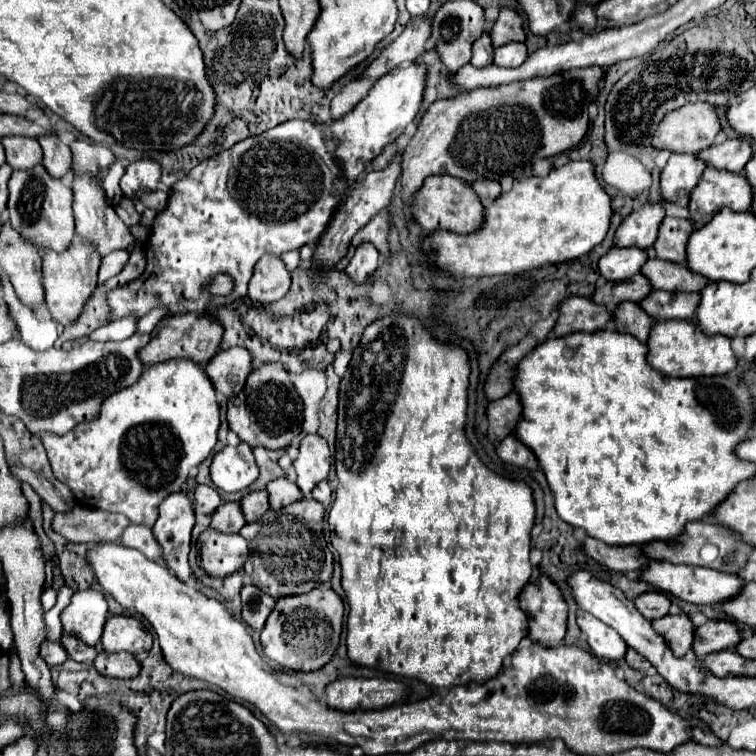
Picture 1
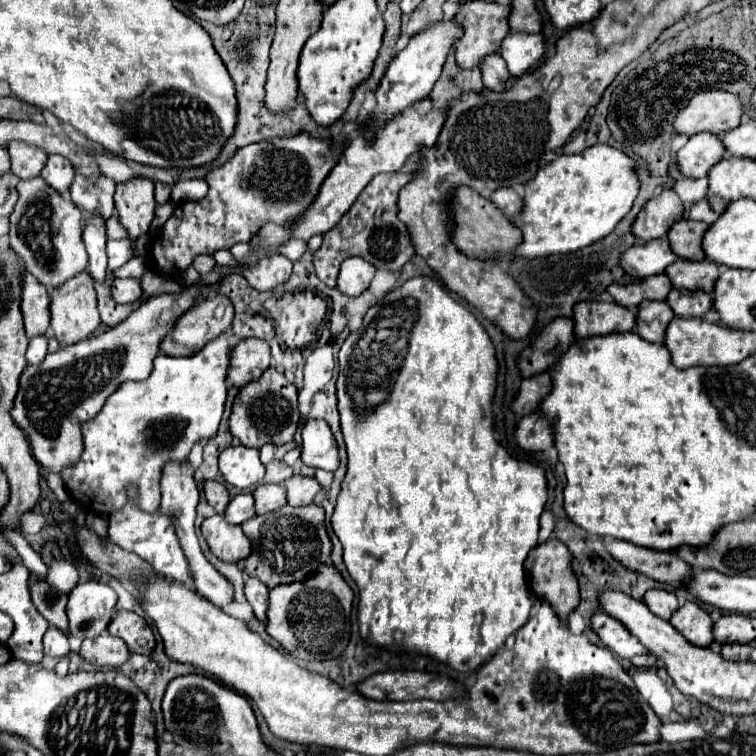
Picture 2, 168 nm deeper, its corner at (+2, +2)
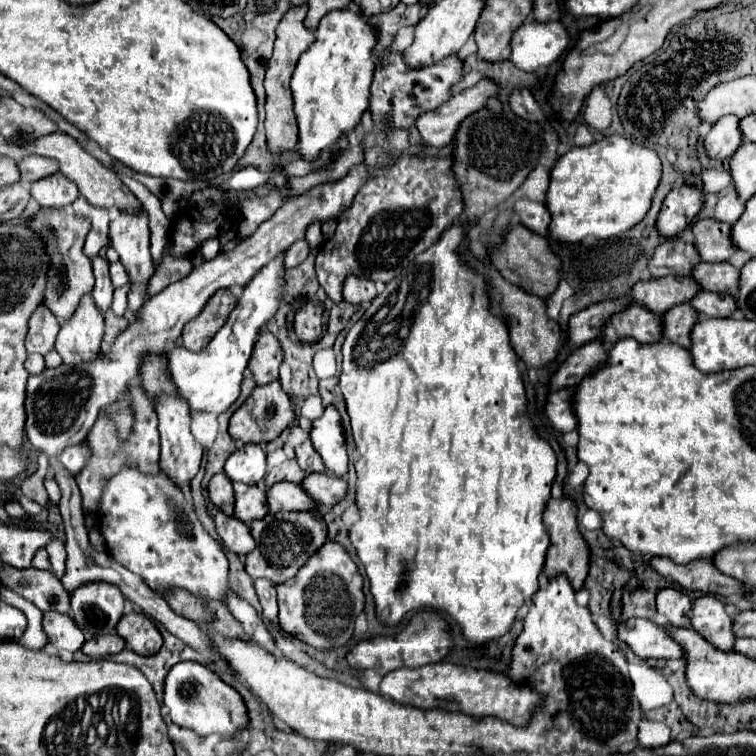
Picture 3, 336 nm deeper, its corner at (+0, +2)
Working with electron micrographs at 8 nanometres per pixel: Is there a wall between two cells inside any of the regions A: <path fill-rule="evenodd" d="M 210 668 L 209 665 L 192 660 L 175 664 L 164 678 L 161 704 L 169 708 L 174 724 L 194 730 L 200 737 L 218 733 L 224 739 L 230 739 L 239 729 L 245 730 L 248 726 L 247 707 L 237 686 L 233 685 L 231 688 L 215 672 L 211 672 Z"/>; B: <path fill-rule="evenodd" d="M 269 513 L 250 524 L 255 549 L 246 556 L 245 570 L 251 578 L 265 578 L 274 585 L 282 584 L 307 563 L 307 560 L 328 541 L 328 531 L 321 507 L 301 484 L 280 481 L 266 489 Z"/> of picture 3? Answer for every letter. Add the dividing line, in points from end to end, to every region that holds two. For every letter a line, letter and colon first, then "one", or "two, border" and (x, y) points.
A: one
B: two, border (320, 511), (279, 510), (269, 513)

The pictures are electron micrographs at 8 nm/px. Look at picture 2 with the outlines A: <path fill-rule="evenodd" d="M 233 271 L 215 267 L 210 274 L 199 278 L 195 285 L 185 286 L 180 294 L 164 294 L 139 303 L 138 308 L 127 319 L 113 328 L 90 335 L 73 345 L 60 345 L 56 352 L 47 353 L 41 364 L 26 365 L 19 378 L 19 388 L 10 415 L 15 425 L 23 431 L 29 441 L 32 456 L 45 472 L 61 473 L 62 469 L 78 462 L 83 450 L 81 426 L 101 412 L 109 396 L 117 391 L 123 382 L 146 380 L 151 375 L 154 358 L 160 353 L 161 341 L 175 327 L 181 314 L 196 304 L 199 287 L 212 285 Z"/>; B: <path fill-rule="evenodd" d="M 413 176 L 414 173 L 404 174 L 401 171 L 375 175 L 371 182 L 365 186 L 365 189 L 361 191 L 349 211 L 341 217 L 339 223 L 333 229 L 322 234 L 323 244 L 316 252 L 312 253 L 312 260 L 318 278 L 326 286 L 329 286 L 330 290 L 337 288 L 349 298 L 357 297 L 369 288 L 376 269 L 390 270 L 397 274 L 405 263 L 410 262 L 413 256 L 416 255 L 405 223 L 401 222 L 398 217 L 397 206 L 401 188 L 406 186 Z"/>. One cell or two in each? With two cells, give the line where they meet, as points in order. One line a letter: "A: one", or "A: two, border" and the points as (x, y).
A: one
B: two, border (376, 268), (363, 257), (353, 255), (346, 258), (339, 266), (335, 282), (336, 287)

